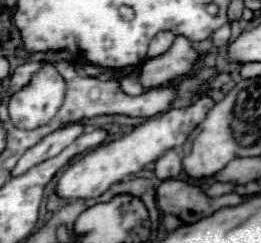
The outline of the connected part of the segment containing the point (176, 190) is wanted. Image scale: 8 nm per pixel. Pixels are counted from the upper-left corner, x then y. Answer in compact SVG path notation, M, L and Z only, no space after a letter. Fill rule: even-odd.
M167 179L157 187L157 207L163 213L179 217L183 223L197 223L217 209L227 205L239 205L241 201L243 197L239 197L237 193L207 197L199 187L179 179Z

